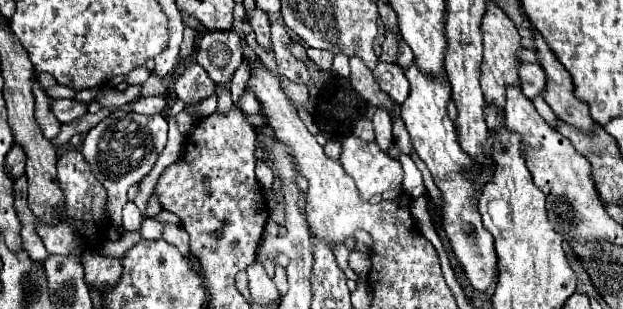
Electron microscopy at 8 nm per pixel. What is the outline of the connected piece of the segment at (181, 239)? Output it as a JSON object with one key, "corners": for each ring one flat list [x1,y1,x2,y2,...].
{"corners":[[164,224,164,240,174,244,180,254,188,256,190,248,188,248,188,232,180,226,180,224]]}

